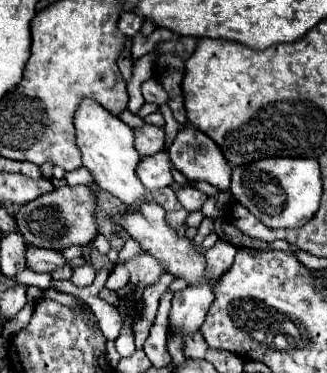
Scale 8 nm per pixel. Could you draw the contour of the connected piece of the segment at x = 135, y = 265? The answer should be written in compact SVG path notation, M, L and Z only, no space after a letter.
M139 253L139 255L131 257L125 265L131 273L131 283L135 283L137 287L153 285L165 273L165 269L147 253Z

